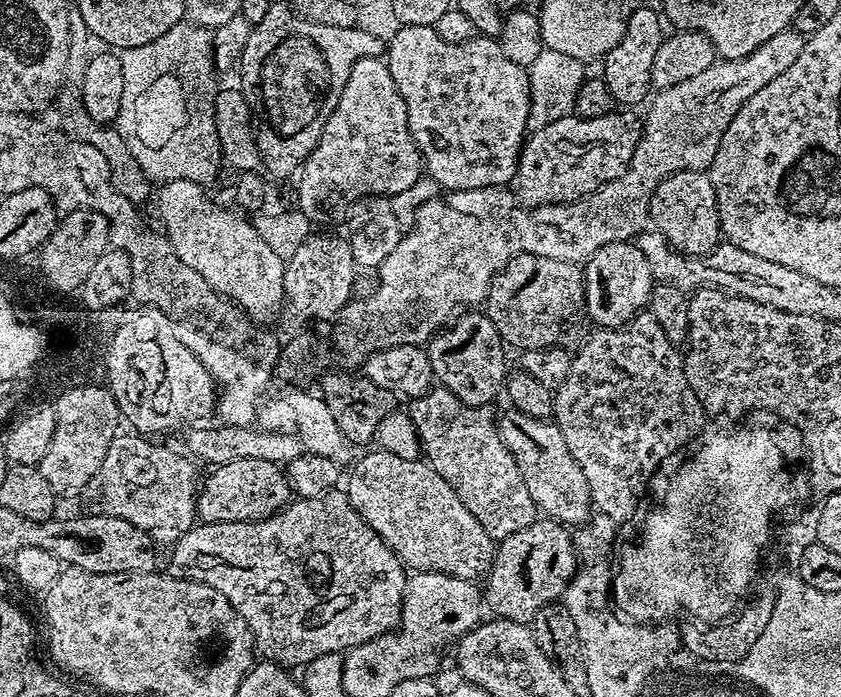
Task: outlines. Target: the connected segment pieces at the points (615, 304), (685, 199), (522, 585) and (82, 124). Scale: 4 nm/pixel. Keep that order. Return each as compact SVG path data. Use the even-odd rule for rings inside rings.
M623 240L622 242L610 242L610 246L602 246L583 265L584 269L584 297L588 303L588 319L593 325L601 329L623 328L631 323L635 316L641 315L649 307L652 299L652 271L642 250L634 242Z
M707 171L679 172L662 181L652 195L650 220L655 231L664 235L679 252L687 256L704 256L713 252L721 243L722 233L714 186Z
M537 518L526 530L518 530L518 534L510 534L496 544L492 571L486 577L488 585L482 588L487 611L502 620L531 625L538 610L563 597L577 567L573 533L551 518Z
M74 2L68 5L67 20L71 26L71 30L67 50L66 70L63 72L63 83L54 101L54 108L57 108L60 118L58 126L68 136L73 136L76 140L87 141L96 150L101 150L102 154L105 155L106 162L110 165L115 188L132 204L137 206L143 205L142 202L147 197L148 199L151 197L151 181L145 175L144 171L142 171L140 165L138 165L137 159L131 154L130 148L126 146L126 142L123 141L120 132L115 127L90 118L90 114L86 111L85 103L82 102L83 83L86 80L87 67L94 55L94 47L92 48L93 41L91 33L82 19L81 11L78 10Z

